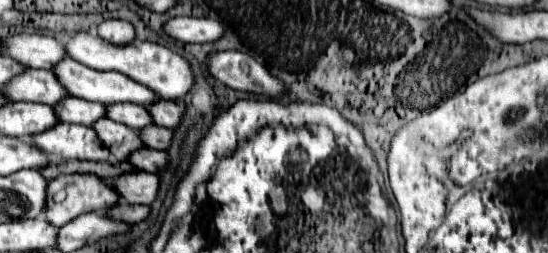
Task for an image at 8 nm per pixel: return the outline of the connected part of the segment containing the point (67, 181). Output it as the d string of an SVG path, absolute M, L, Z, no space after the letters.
M74 173L74 175L58 175L56 179L50 181L48 187L48 199L46 199L46 217L52 225L62 227L66 223L70 223L70 219L74 221L78 215L82 213L90 213L90 211L108 211L114 205L118 205L120 195L118 191L108 185L104 179L94 177L90 173Z

